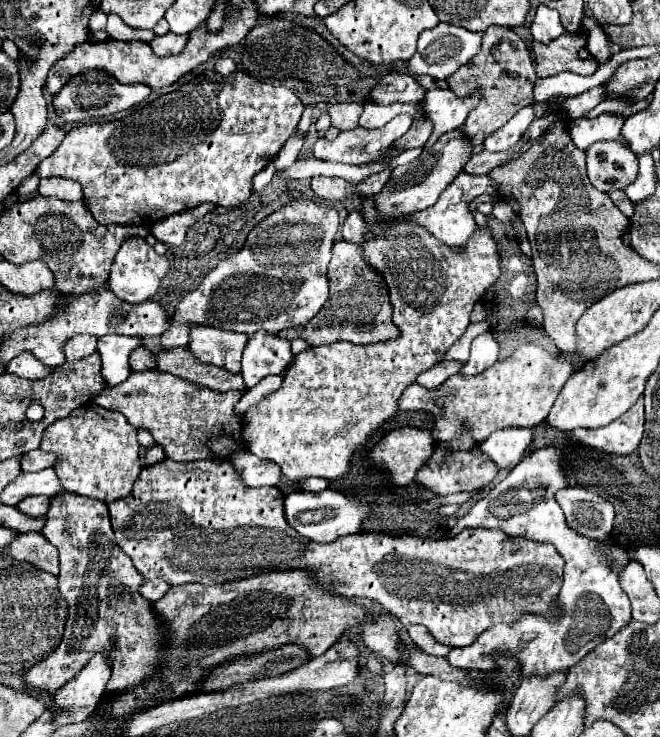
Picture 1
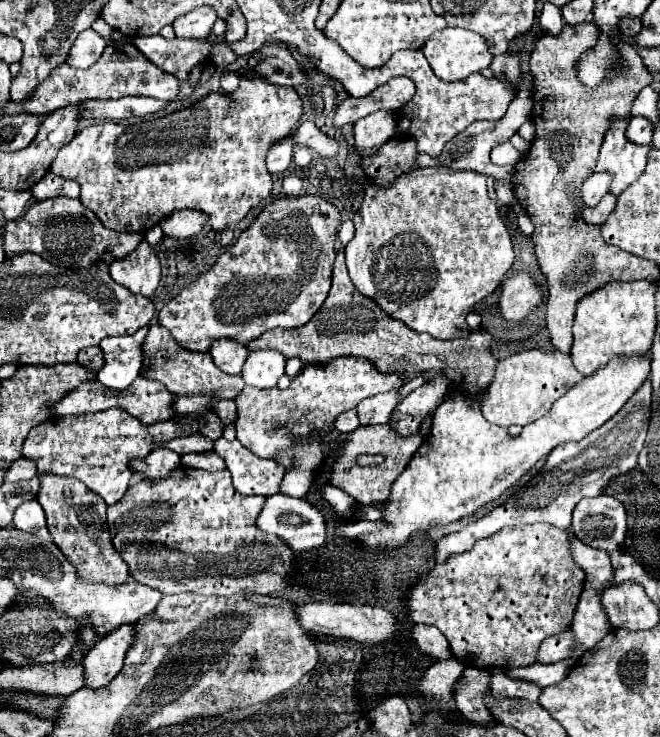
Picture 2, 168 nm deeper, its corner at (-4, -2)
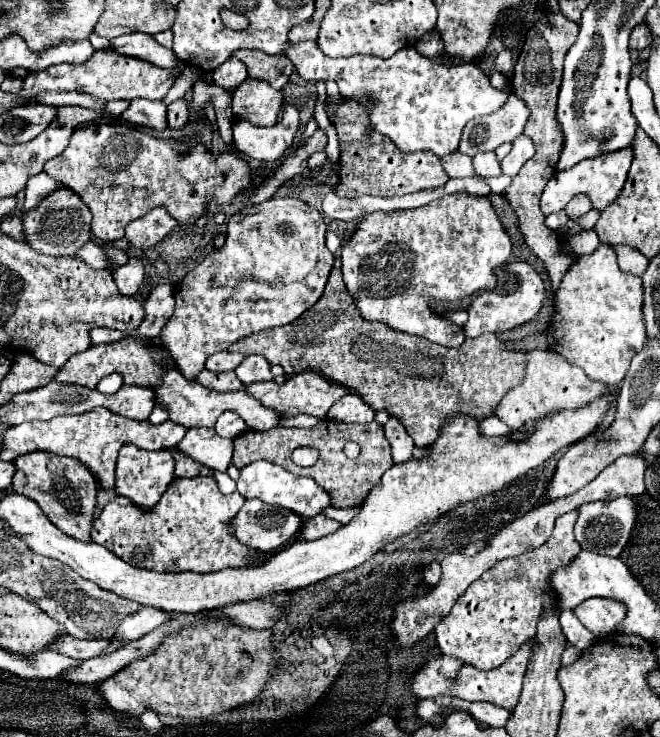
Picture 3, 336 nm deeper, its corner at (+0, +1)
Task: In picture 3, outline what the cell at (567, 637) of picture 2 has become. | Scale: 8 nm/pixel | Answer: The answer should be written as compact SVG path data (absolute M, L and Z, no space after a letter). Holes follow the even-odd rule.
M530 639L526 641L508 661L506 665L500 665L498 669L492 669L492 671L480 671L480 669L474 669L472 665L464 665L460 669L460 675L458 675L458 681L456 685L452 687L452 695L460 697L460 699L466 699L466 701L490 701L490 703L496 703L500 707L506 707L506 709L514 709L514 705L518 703L518 697L520 697L520 689L522 689L522 679L524 679L524 673L526 673L526 667L528 667L528 661L530 661L530 655L534 653L534 647L538 645L536 639Z

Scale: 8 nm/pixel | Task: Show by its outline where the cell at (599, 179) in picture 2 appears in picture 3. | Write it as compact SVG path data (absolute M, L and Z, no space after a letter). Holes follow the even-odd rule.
M578 193L568 205L566 205L566 213L570 219L578 219L582 217L584 213L588 213L592 209L592 203L590 203L590 197L584 195L584 193Z

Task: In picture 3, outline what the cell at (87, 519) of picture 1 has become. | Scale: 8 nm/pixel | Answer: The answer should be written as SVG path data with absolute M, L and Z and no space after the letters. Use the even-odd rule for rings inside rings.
M28 453L26 457L18 457L14 461L18 473L14 475L12 487L16 493L34 499L44 515L66 535L74 537L76 541L88 541L94 511L96 511L96 481L88 469L82 469L78 461L72 457L54 457L50 453Z

